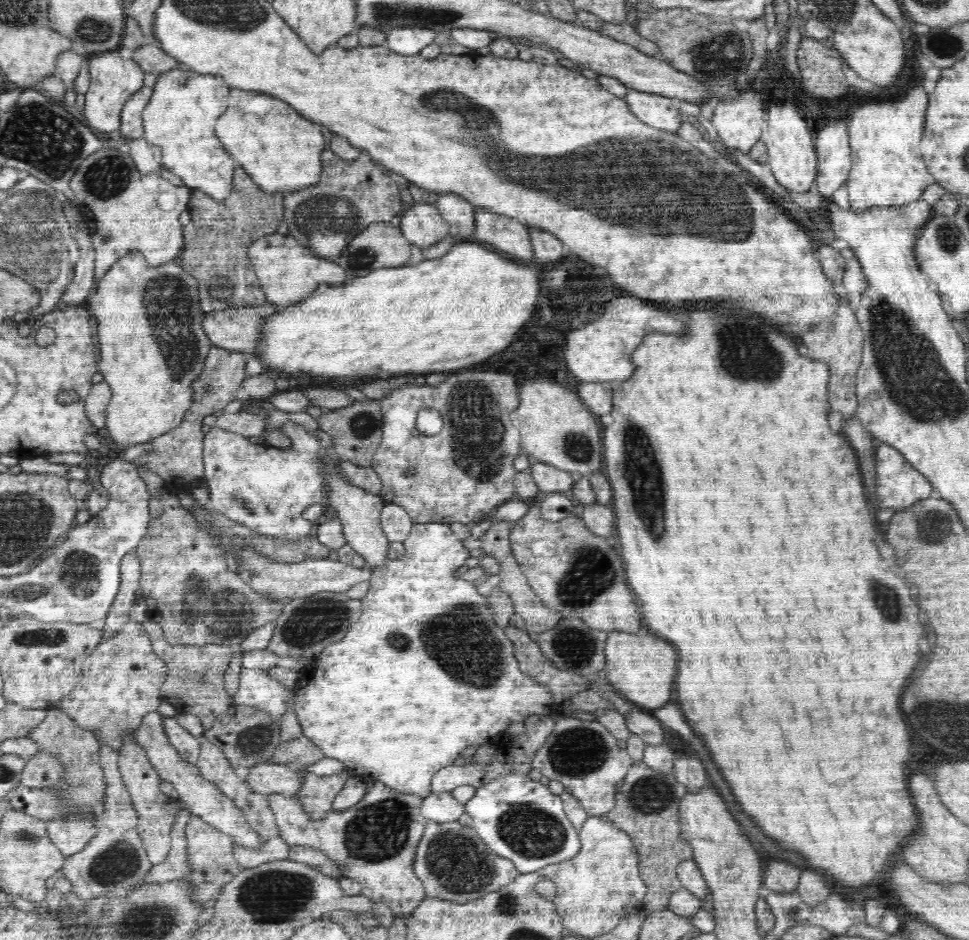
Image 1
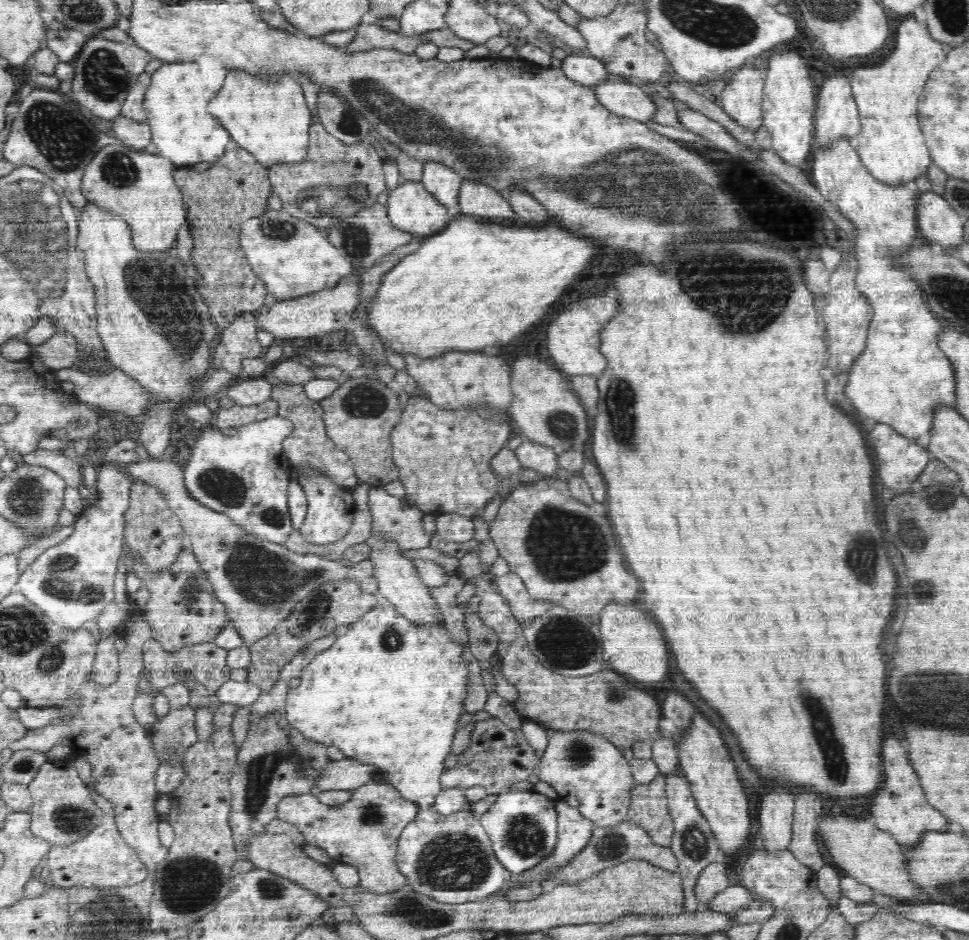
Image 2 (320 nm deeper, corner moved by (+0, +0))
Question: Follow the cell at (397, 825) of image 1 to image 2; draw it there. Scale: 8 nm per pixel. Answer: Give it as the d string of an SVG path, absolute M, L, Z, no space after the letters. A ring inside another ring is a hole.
M375 781L354 789L350 800L337 806L321 803L316 793L286 796L278 804L276 818L298 829L305 837L306 844L324 849L333 858L334 864L355 866L364 890L371 894L390 894L407 885L408 880L397 865L397 846L401 832L417 817L419 811L415 802L406 800L394 786Z

